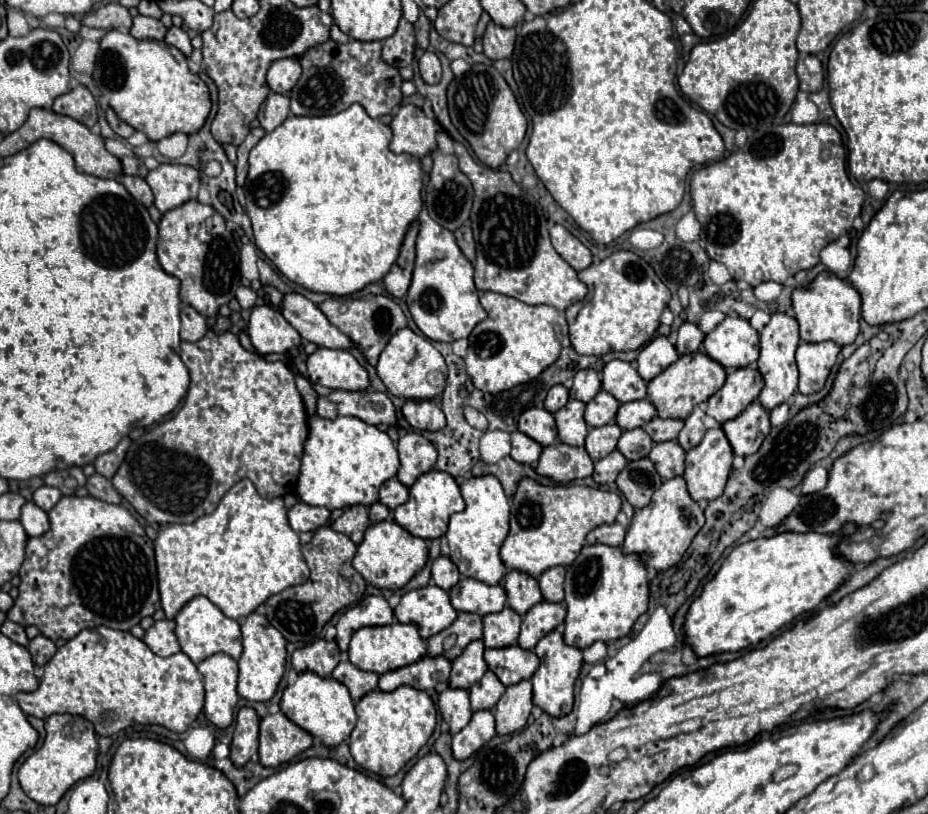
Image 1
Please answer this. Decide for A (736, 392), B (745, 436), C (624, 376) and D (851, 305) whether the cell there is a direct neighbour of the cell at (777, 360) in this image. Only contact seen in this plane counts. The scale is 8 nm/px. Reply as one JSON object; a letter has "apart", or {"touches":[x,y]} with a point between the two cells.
{"A":{"touches":[763,378]},"B":{"touches":[763,405]},"C":"apart","D":{"touches":[798,325]}}

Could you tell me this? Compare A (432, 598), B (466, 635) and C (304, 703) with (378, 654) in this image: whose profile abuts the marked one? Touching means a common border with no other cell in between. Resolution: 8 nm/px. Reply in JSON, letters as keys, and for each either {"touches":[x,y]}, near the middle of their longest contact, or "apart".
{"A":{"touches":[414,625]},"B":{"touches":[427,647]},"C":"apart"}

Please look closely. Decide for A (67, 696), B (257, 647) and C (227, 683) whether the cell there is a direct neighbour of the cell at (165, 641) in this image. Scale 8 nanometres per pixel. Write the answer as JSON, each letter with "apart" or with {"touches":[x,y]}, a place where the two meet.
{"A":{"touches":[156,653]},"B":"apart","C":"apart"}

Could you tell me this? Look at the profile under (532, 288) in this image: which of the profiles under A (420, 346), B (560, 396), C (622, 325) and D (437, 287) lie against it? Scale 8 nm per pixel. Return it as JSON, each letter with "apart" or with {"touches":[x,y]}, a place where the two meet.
{"A":"apart","B":"apart","C":{"touches":[583,297]},"D":{"touches":[473,279]}}

